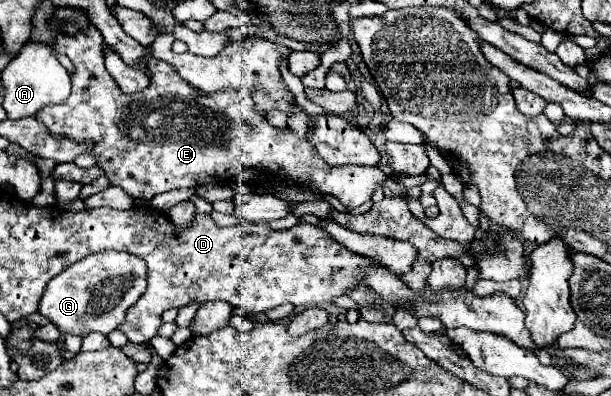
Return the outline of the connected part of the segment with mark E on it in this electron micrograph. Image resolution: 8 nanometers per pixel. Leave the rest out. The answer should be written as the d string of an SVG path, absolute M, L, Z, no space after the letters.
M88 27L88 31L80 31L80 35L74 37L58 35L54 41L54 49L58 53L66 53L74 65L74 71L70 73L72 93L68 101L64 101L62 105L44 107L44 111L40 111L36 119L40 119L56 135L68 135L70 139L76 141L92 139L96 143L94 153L100 157L98 167L106 171L112 185L122 187L134 199L140 197L150 201L152 197L172 189L217 183L228 184L228 180L233 179L241 167L262 167L264 175L258 179L260 185L288 185L288 183L310 185L328 195L338 197L342 205L356 209L364 205L372 197L372 193L378 187L382 187L384 181L390 177L395 179L393 175L385 174L378 167L358 167L358 165L332 167L324 163L320 155L314 155L316 151L306 139L300 141L292 131L280 133L266 121L266 117L254 113L252 89L238 89L238 91L228 89L206 97L200 95L194 87L188 87L188 83L184 83L180 75L176 75L174 67L160 59L150 59L148 63L148 69L152 71L148 89L144 89L140 95L124 95L104 67L102 35L96 27Z

